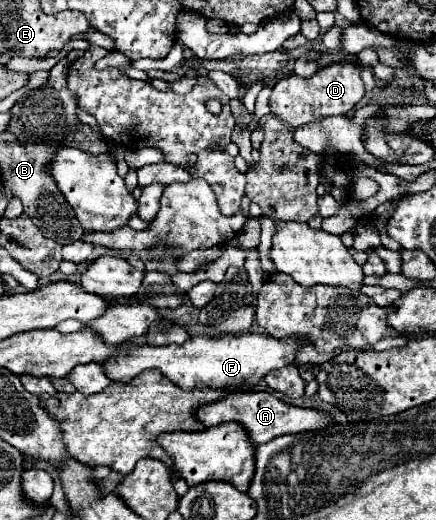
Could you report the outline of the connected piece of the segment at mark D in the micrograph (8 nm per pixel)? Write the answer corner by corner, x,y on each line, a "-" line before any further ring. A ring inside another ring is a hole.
328,65
318,69
310,79
300,79
290,75
280,79
270,95
270,111
290,127
300,127
310,121
318,121
326,115
346,115
348,111
357,108
359,101
365,94
364,83
360,76
360,69
356,65

